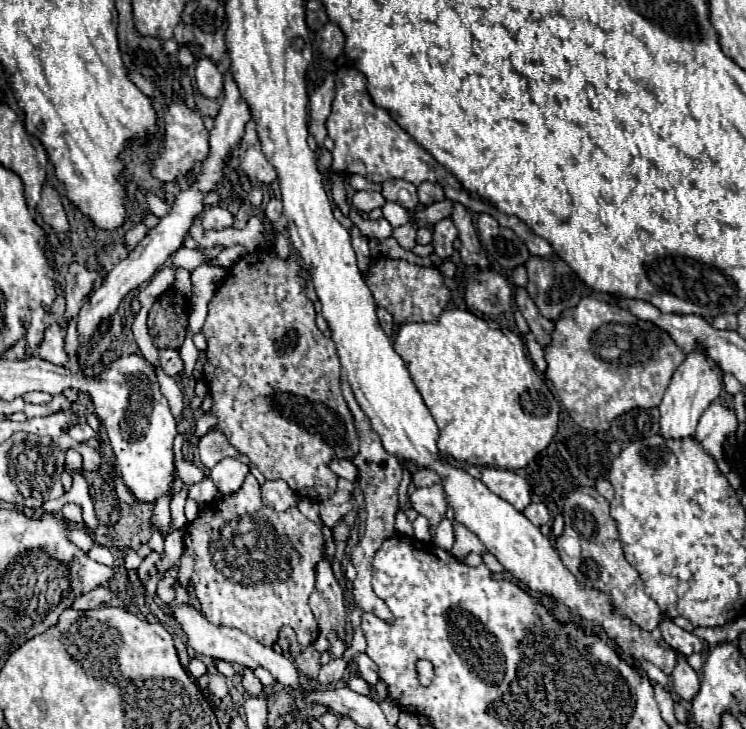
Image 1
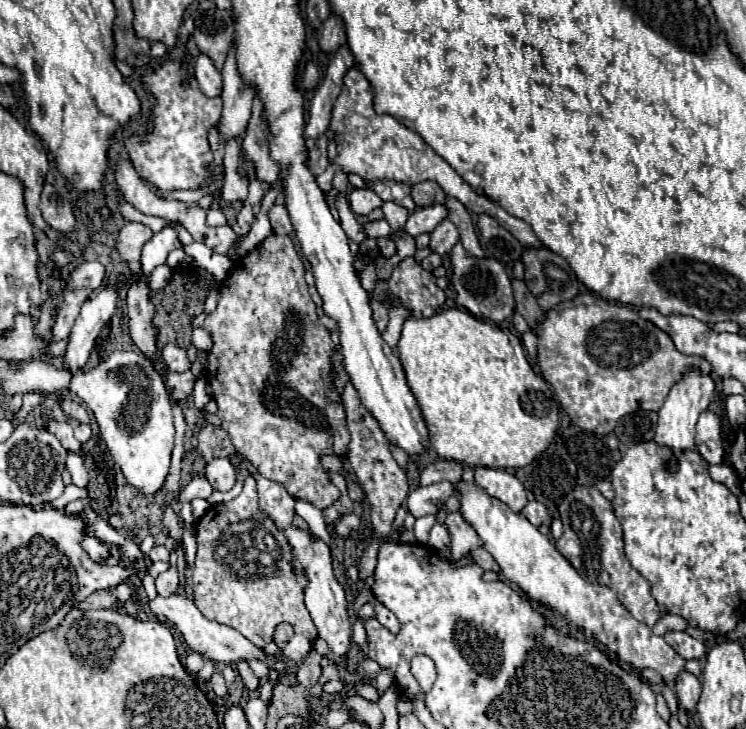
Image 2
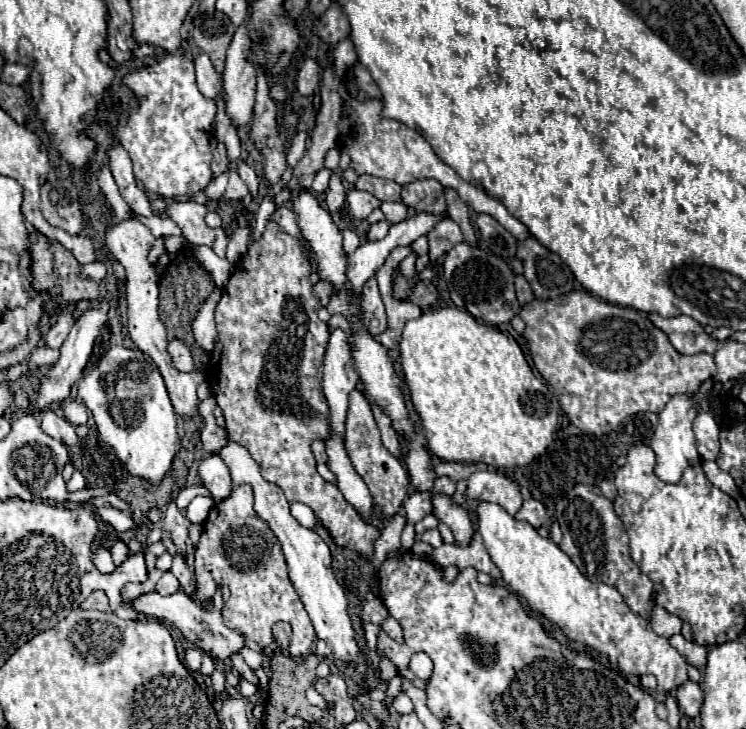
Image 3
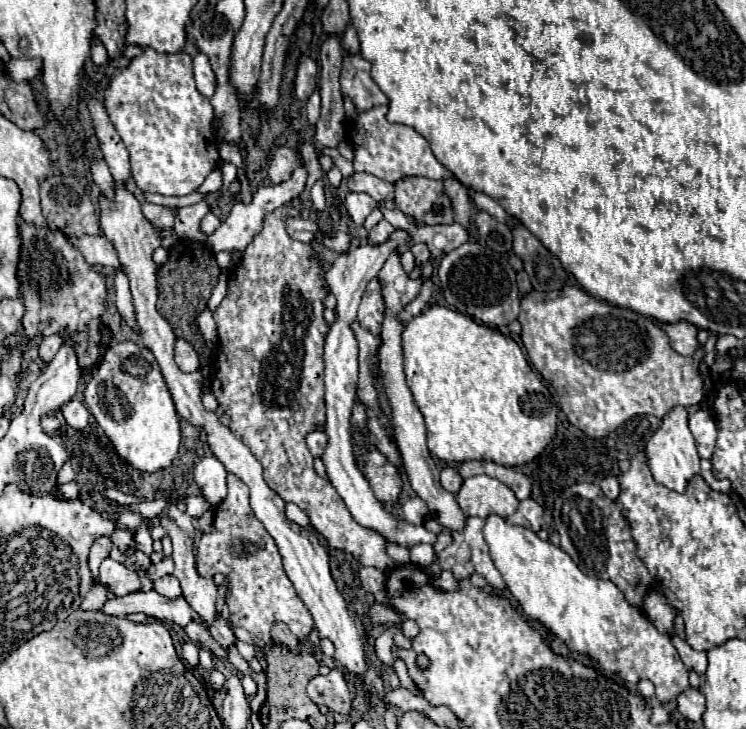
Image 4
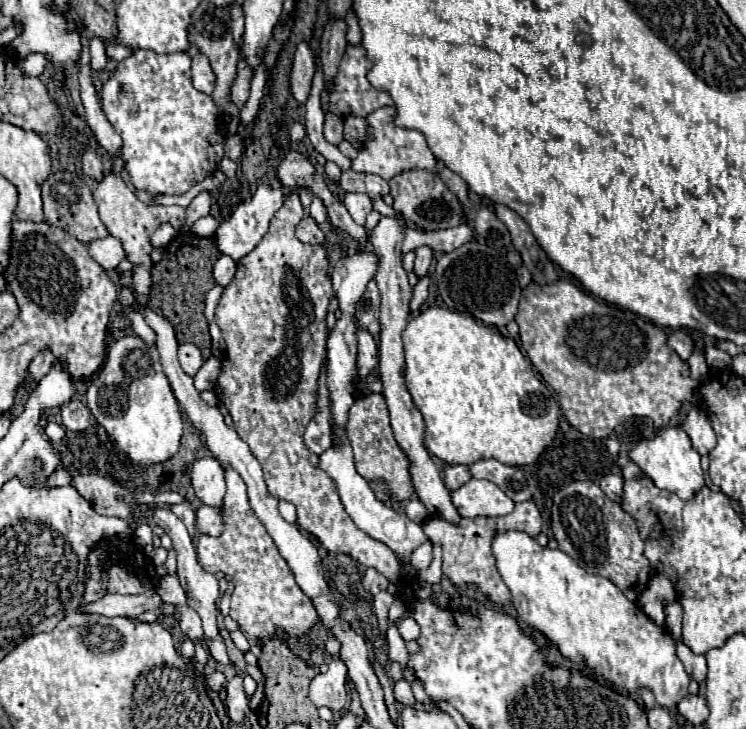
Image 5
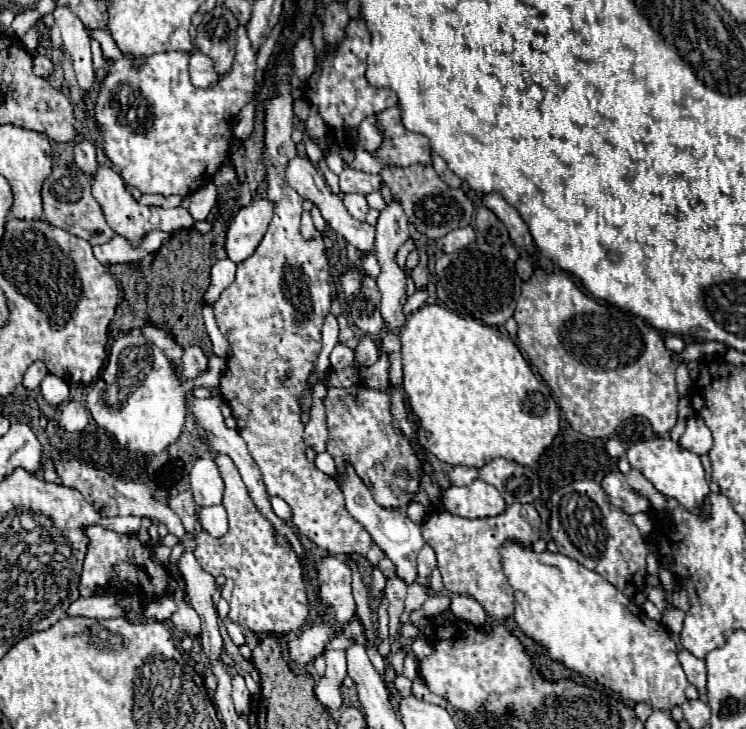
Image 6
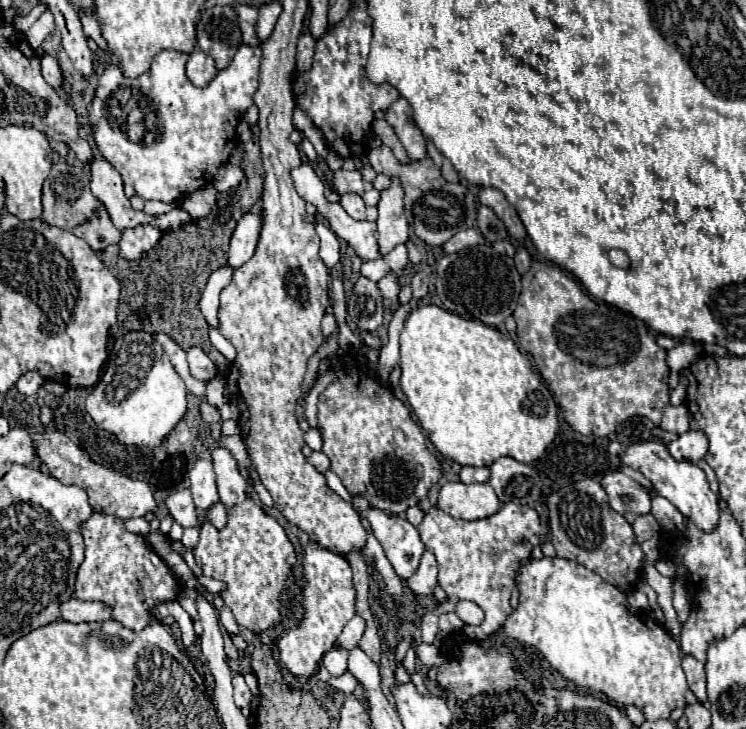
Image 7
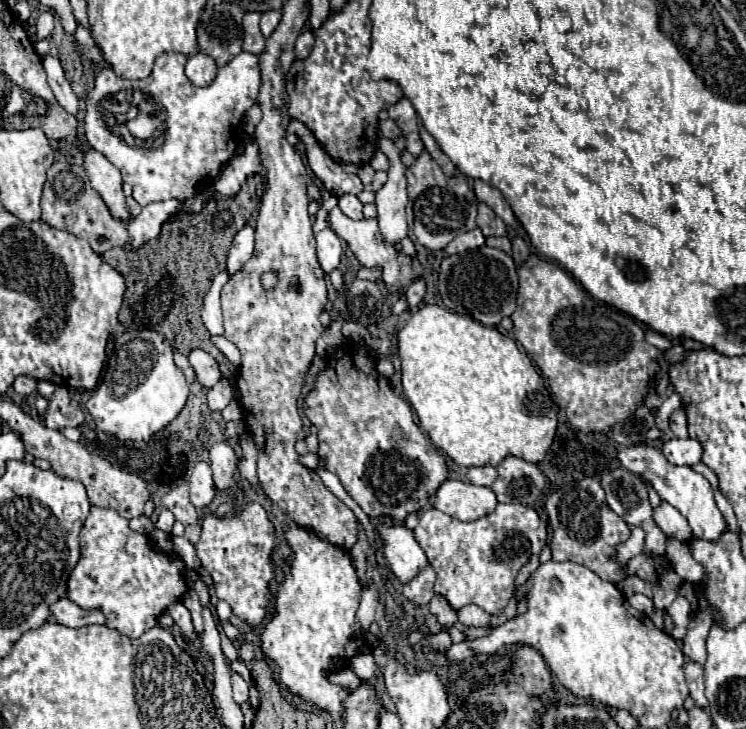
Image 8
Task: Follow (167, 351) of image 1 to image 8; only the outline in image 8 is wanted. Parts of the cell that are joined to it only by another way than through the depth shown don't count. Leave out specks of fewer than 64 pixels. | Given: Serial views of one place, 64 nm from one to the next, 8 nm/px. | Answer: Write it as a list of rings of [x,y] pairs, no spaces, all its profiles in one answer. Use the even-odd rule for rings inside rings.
[[[192,350],[188,354],[188,360],[190,360],[190,366],[194,368],[196,372],[196,378],[198,382],[204,386],[204,388],[212,388],[218,380],[220,380],[220,370],[218,370],[218,364],[216,360],[206,354],[204,350]]]

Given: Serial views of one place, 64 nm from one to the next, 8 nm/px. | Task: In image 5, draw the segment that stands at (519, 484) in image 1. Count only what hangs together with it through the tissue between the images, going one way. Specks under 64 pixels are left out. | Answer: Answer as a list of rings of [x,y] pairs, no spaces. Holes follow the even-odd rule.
[[[470,478],[462,488],[452,492],[452,502],[458,508],[460,516],[464,518],[476,518],[476,516],[506,516],[514,510],[514,502],[490,480],[484,478]]]

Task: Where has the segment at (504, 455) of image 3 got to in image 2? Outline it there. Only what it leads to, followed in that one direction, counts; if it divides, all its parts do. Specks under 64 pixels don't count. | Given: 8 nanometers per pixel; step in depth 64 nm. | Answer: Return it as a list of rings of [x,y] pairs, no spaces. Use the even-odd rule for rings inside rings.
[[[448,308],[432,318],[408,318],[396,350],[408,384],[414,396],[418,396],[418,404],[422,404],[426,424],[430,424],[430,442],[438,456],[468,466],[522,468],[542,454],[554,440],[560,406],[556,404],[550,386],[542,376],[534,374],[520,339],[494,322],[478,320],[470,312],[458,308]]]

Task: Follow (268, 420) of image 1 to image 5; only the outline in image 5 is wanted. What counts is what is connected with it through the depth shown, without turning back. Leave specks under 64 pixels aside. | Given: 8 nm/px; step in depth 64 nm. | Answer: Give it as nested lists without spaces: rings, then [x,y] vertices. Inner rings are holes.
[[[290,194],[282,208],[274,214],[270,220],[270,228],[264,234],[264,238],[258,242],[258,246],[248,252],[242,260],[238,260],[238,270],[234,276],[234,282],[230,282],[224,290],[224,296],[220,298],[220,304],[216,308],[216,324],[222,330],[222,338],[226,342],[226,354],[222,360],[222,370],[216,380],[214,392],[218,400],[228,408],[234,430],[238,436],[250,446],[252,454],[264,468],[264,480],[272,496],[292,502],[298,510],[298,526],[318,538],[318,542],[328,552],[344,552],[358,560],[364,566],[376,568],[380,574],[384,574],[390,582],[398,580],[400,564],[394,552],[362,532],[346,514],[338,490],[334,488],[334,482],[326,472],[312,466],[308,456],[310,450],[306,448],[302,434],[308,426],[308,422],[314,418],[318,406],[318,376],[326,354],[326,312],[328,302],[334,296],[330,276],[328,276],[328,260],[324,246],[312,246],[304,244],[294,236],[296,224],[304,218],[304,208],[300,204],[298,194]]]

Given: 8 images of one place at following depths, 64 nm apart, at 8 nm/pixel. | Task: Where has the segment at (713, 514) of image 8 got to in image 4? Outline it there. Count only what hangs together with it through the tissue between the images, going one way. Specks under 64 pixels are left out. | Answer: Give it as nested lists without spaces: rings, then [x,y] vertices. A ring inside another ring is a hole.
[[[674,406],[666,412],[660,428],[646,442],[644,452],[648,452],[648,456],[650,456],[650,470],[652,470],[654,480],[658,484],[664,484],[670,490],[684,492],[686,484],[690,482],[690,476],[700,474],[700,456],[696,452],[694,436],[688,428],[688,410],[684,406]]]

